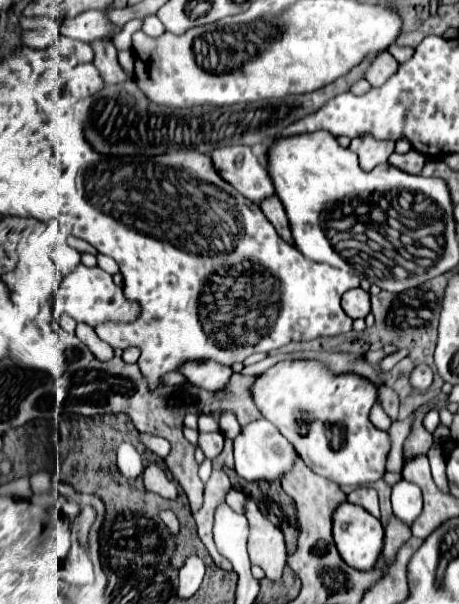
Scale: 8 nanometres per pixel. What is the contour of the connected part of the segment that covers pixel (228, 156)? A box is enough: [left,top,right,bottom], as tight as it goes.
[211,146,275,204]

